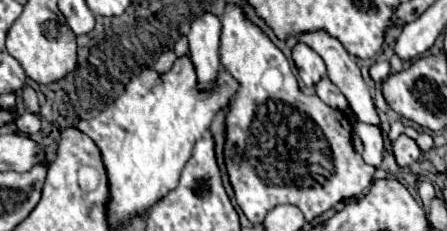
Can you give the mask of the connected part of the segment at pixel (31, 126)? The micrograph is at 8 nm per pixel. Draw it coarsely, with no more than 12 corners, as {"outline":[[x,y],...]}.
{"outline":[[32,112],[16,118],[16,126],[24,134],[40,130],[40,118]]}

